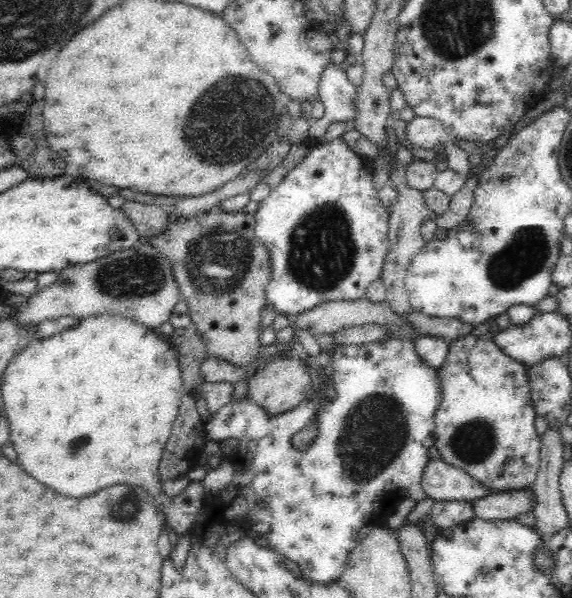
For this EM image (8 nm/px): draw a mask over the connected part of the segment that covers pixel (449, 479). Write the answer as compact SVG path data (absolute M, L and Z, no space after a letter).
M442 460L430 462L422 476L422 487L427 497L436 501L473 501L491 496L492 490L483 486L472 475Z

